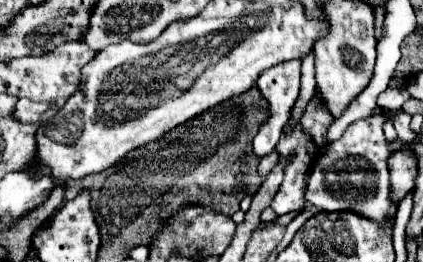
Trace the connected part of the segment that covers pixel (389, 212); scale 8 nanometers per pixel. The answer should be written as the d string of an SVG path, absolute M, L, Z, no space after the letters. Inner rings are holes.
M384 114L358 120L346 128L342 138L326 146L322 156L318 156L318 164L312 168L306 188L306 200L312 206L326 212L358 212L360 216L374 220L382 232L388 232L394 226L398 204L394 204L394 198L390 196L390 168L386 166L386 160L392 156L392 152L382 132L382 124L386 120L388 118ZM332 174L342 180L330 182L332 186L324 186L324 178Z

